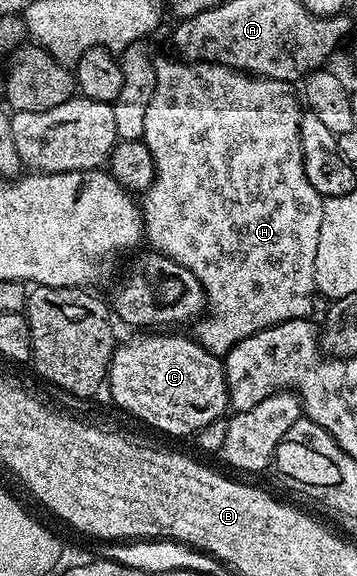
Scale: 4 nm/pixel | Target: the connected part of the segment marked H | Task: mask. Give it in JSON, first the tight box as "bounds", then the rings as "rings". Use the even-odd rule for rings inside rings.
{"bounds":[142,57,325,355],"rings":[[[172,57],[166,58],[165,61],[156,61],[154,99],[150,99],[150,107],[146,107],[146,127],[142,140],[154,159],[156,174],[150,187],[142,194],[143,236],[152,244],[149,246],[155,252],[186,267],[186,271],[190,271],[202,283],[207,315],[199,318],[198,340],[206,351],[223,355],[230,352],[242,339],[268,329],[271,325],[309,316],[312,297],[317,296],[314,255],[318,255],[318,231],[322,231],[322,207],[325,198],[321,197],[318,191],[314,191],[314,187],[310,187],[310,179],[306,179],[300,146],[302,105],[298,97],[296,102],[296,97],[292,94],[293,86],[289,82],[275,81],[269,77],[253,77],[239,69],[218,65],[215,61],[190,61]]]}

